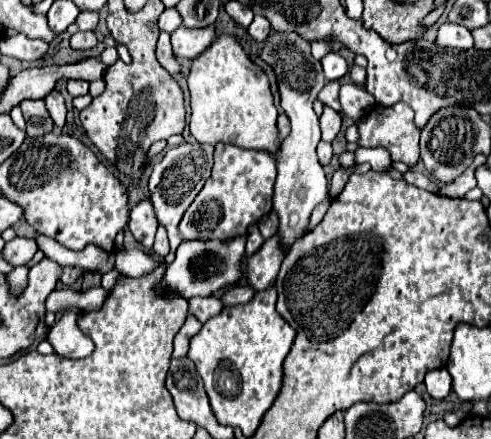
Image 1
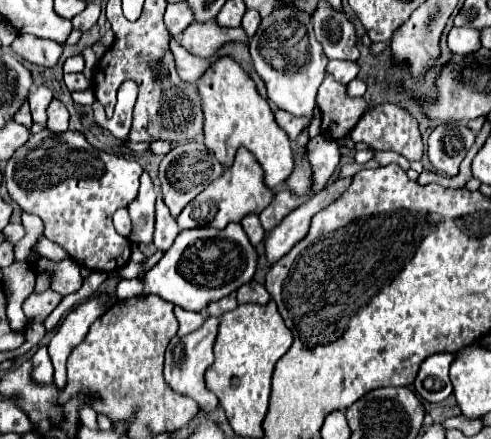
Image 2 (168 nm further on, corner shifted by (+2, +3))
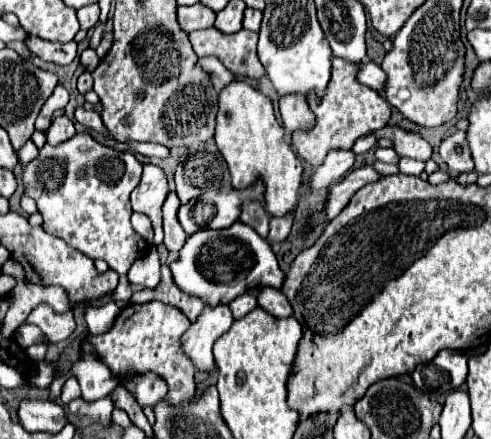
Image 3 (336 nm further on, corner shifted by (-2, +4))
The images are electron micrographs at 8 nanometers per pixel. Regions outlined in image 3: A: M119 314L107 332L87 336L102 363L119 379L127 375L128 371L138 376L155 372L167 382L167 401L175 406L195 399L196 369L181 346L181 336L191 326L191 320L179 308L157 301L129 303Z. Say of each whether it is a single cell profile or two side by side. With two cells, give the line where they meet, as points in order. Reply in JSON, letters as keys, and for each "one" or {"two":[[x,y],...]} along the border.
{"A":"one"}

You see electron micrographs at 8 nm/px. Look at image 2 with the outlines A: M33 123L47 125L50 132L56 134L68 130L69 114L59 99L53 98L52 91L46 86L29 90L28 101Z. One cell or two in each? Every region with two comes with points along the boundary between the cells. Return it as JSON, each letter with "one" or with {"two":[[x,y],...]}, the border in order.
{"A":{"two":[[53,98],[46,108],[47,124]]}}

